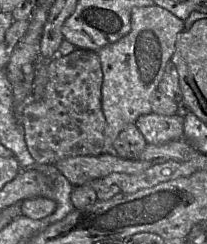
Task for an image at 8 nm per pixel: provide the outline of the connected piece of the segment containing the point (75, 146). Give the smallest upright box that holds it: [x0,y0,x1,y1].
[19,48,106,164]

